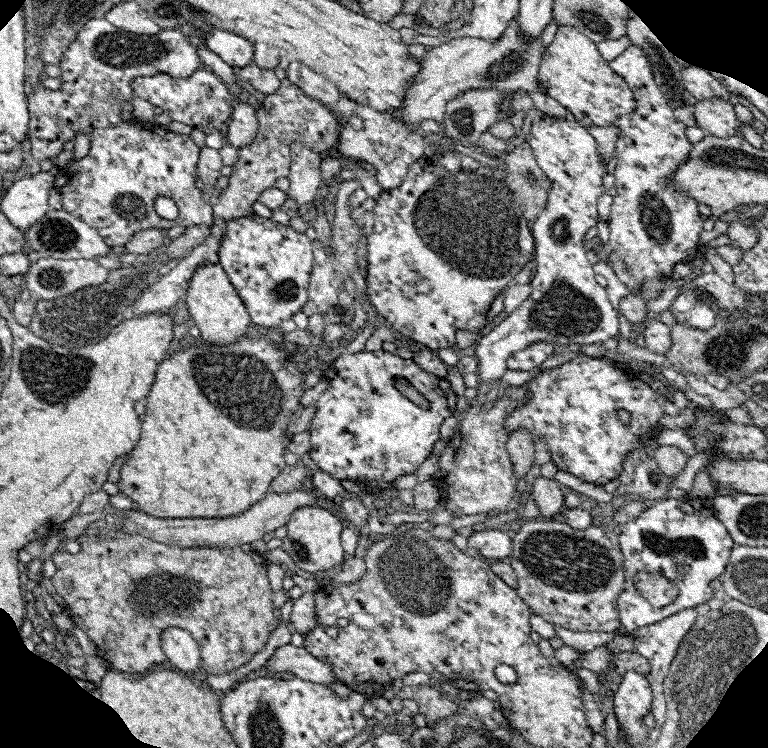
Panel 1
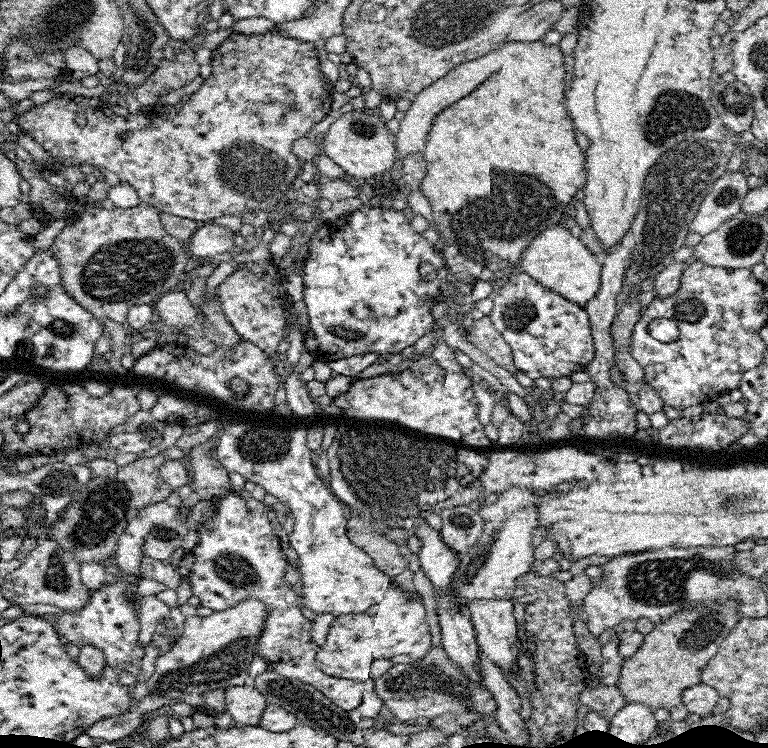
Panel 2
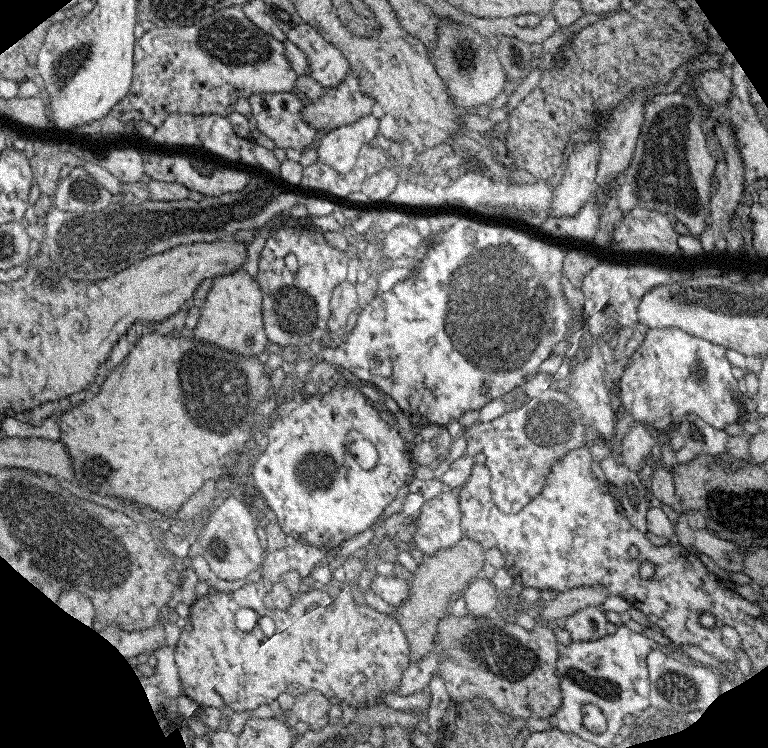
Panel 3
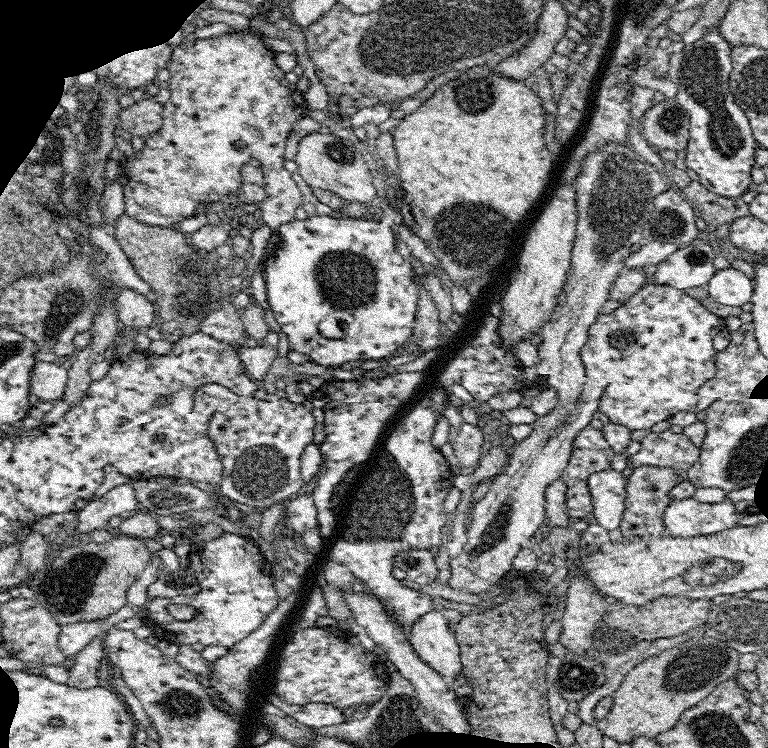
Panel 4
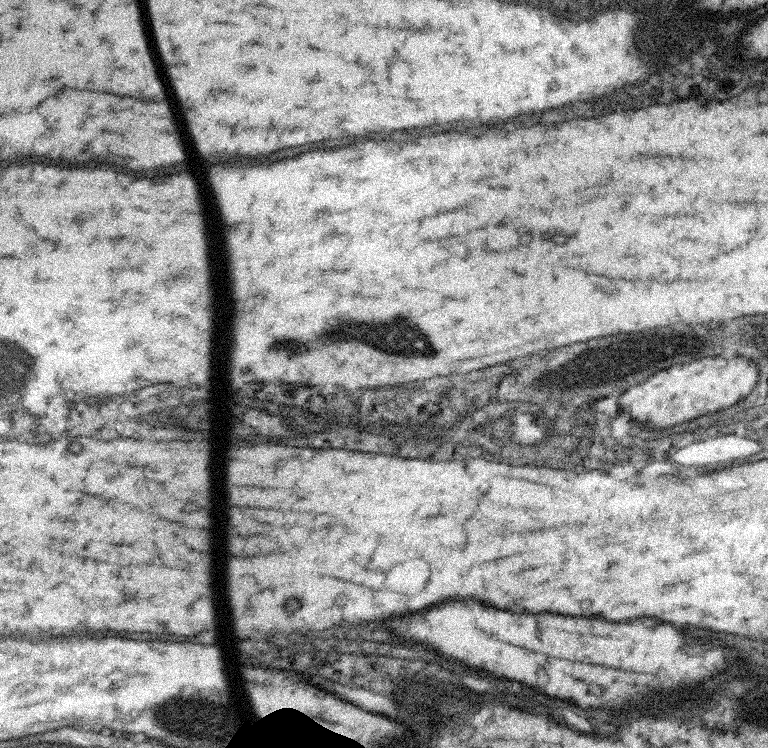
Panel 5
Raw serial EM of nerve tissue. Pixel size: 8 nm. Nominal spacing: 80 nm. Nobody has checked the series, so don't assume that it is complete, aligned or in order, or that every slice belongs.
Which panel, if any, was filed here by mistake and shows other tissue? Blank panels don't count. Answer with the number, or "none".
5

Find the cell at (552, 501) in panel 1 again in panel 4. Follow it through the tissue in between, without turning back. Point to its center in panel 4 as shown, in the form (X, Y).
(133, 310)

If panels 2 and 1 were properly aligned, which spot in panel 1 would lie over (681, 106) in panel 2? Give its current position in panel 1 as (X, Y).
(39, 378)

